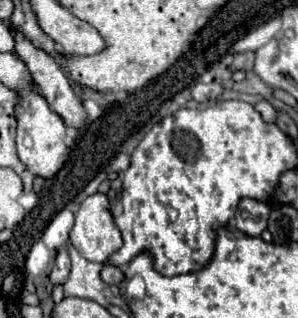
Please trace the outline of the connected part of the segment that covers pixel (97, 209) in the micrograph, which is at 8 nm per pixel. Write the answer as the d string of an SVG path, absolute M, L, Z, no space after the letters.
M97 192L81 202L69 240L81 256L93 262L105 262L121 248L121 232L113 222L105 194Z

